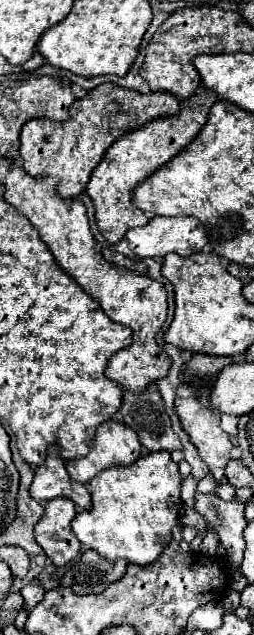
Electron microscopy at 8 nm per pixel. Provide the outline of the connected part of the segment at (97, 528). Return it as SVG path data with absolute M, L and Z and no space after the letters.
M168 451L148 453L130 467L104 469L88 483L92 493L92 509L76 513L76 517L72 519L72 531L82 545L98 551L98 555L102 555L104 559L126 559L128 563L140 567L150 565L168 547L168 543L172 541L172 529L178 525L178 511L184 505L180 499L180 481L182 477L178 473L178 463L170 459Z

